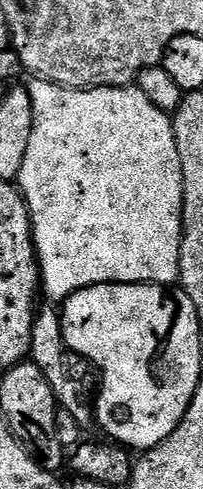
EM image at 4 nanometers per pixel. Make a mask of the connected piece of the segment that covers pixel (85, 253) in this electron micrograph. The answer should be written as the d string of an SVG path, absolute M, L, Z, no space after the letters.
M35 77L34 83L29 83L28 89L31 96L31 108L34 114L34 125L31 128L31 140L28 144L27 154L24 156L23 166L19 170L16 182L20 187L20 193L26 199L26 206L30 210L30 225L34 231L34 248L40 263L40 282L44 287L44 294L50 298L55 298L58 304L65 303L71 294L75 294L78 290L83 290L85 286L95 286L96 284L104 284L105 282L125 282L128 276L138 276L141 270L146 270L150 266L153 275L152 281L155 286L170 286L177 283L180 278L182 269L182 236L184 233L184 199L186 196L186 184L182 180L182 161L180 160L180 152L178 151L178 141L174 138L174 124L169 113L154 106L149 96L140 90L137 85L131 84L124 86L92 86L89 88L75 88L73 86L59 86L57 82L47 82L45 78Z

